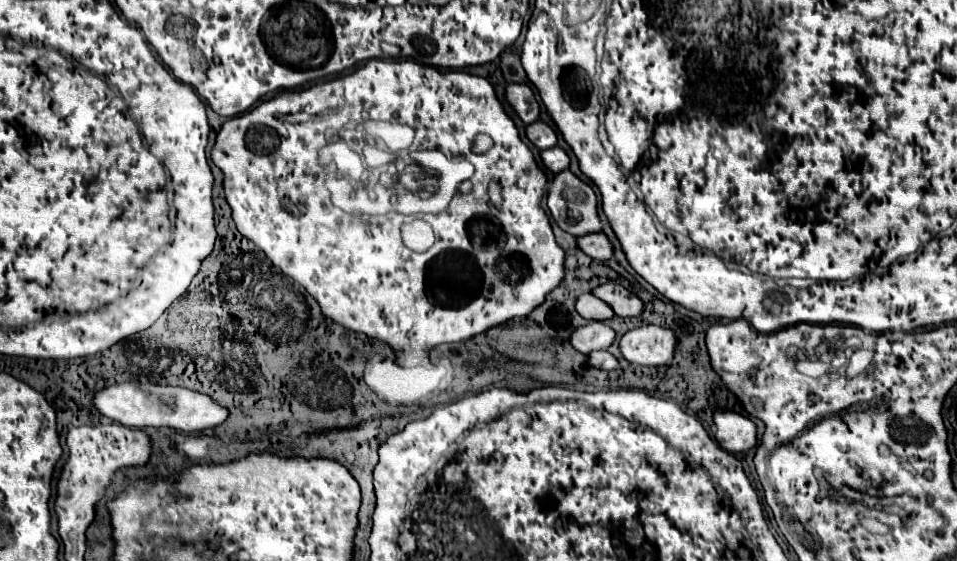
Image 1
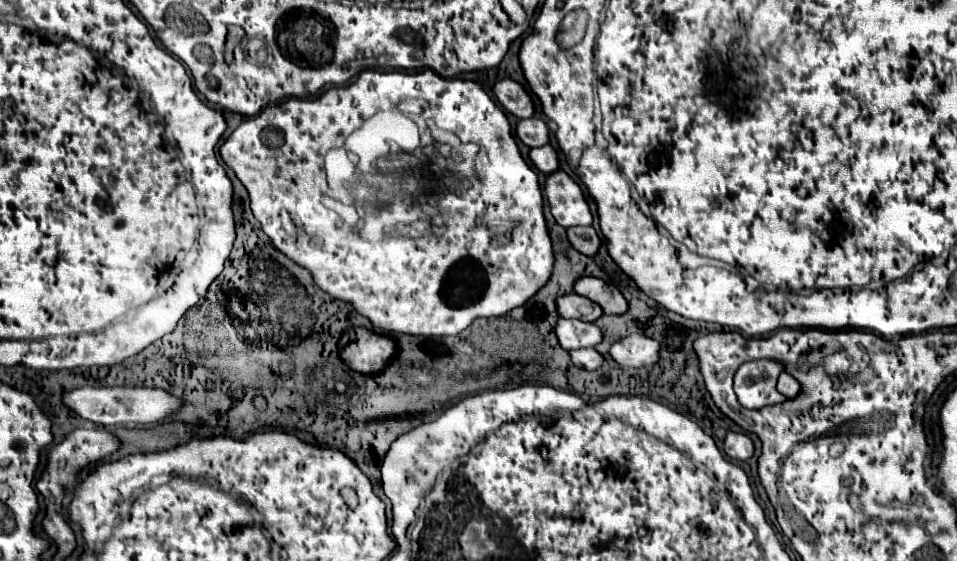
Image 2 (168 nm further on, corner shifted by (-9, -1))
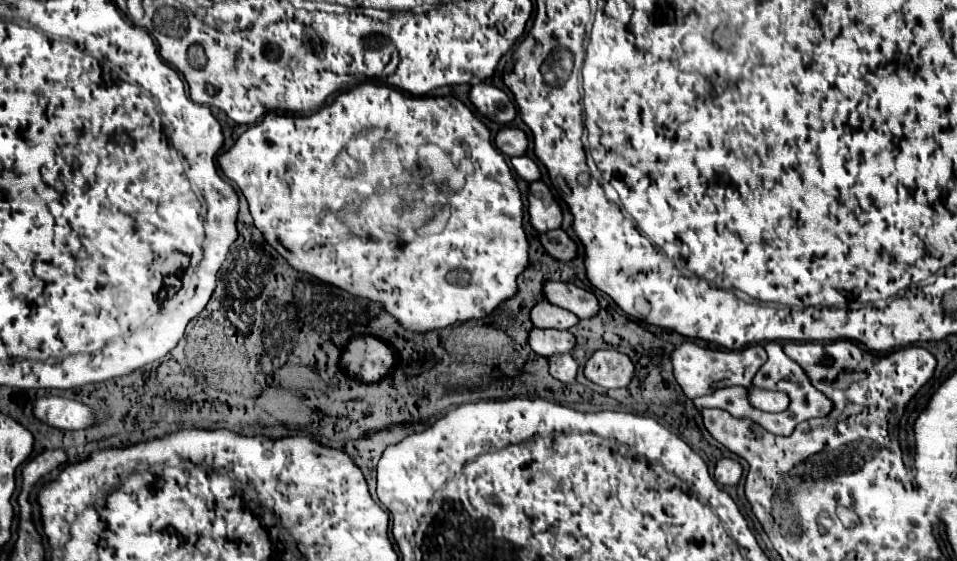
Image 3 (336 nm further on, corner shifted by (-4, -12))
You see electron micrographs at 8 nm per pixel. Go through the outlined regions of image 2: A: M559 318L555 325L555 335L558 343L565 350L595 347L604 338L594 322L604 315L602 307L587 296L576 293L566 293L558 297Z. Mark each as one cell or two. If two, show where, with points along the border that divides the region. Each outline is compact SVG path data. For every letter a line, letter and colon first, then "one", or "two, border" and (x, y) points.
A: two, border (561, 318), (574, 318), (593, 323)

